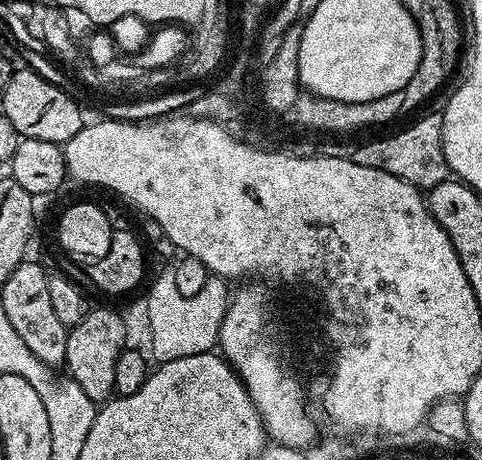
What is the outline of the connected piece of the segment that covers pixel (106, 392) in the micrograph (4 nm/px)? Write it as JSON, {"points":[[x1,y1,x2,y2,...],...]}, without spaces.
{"points":[[92,308,81,323,70,326,67,335,67,359,70,380,75,381,92,403,103,403,112,396,115,388,115,368,123,352,123,321,111,309]]}

